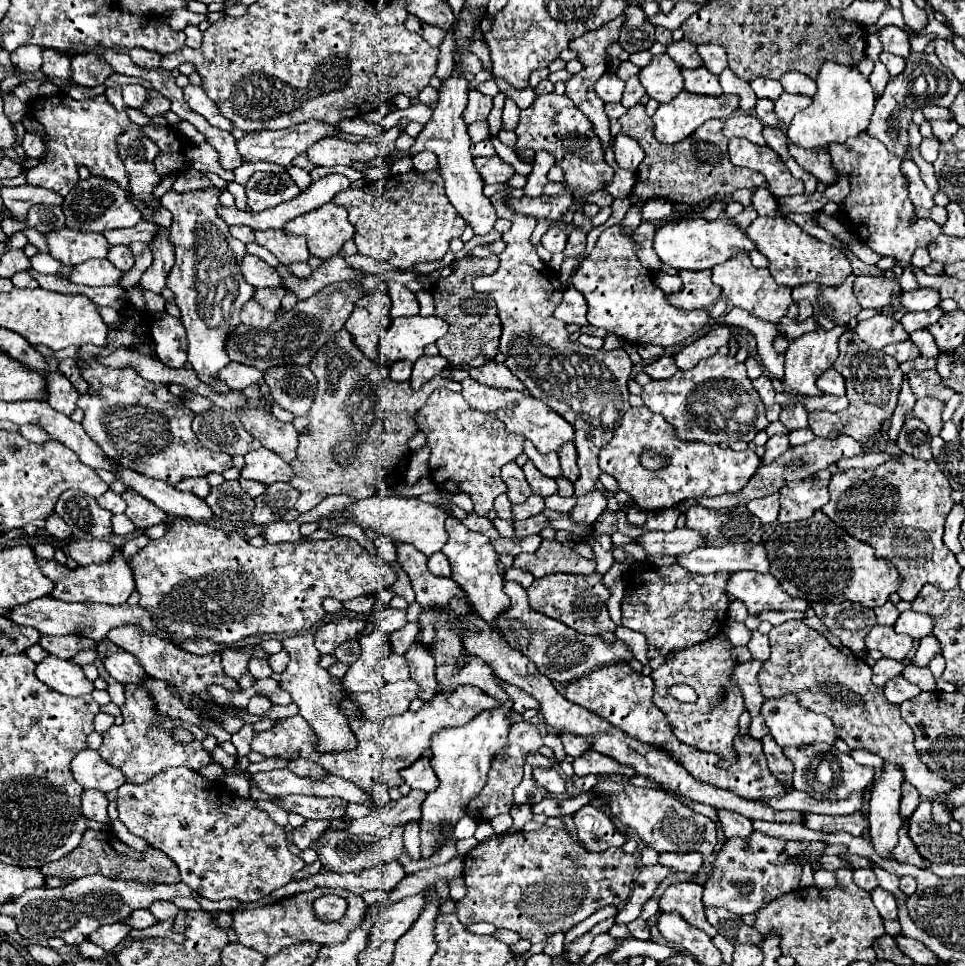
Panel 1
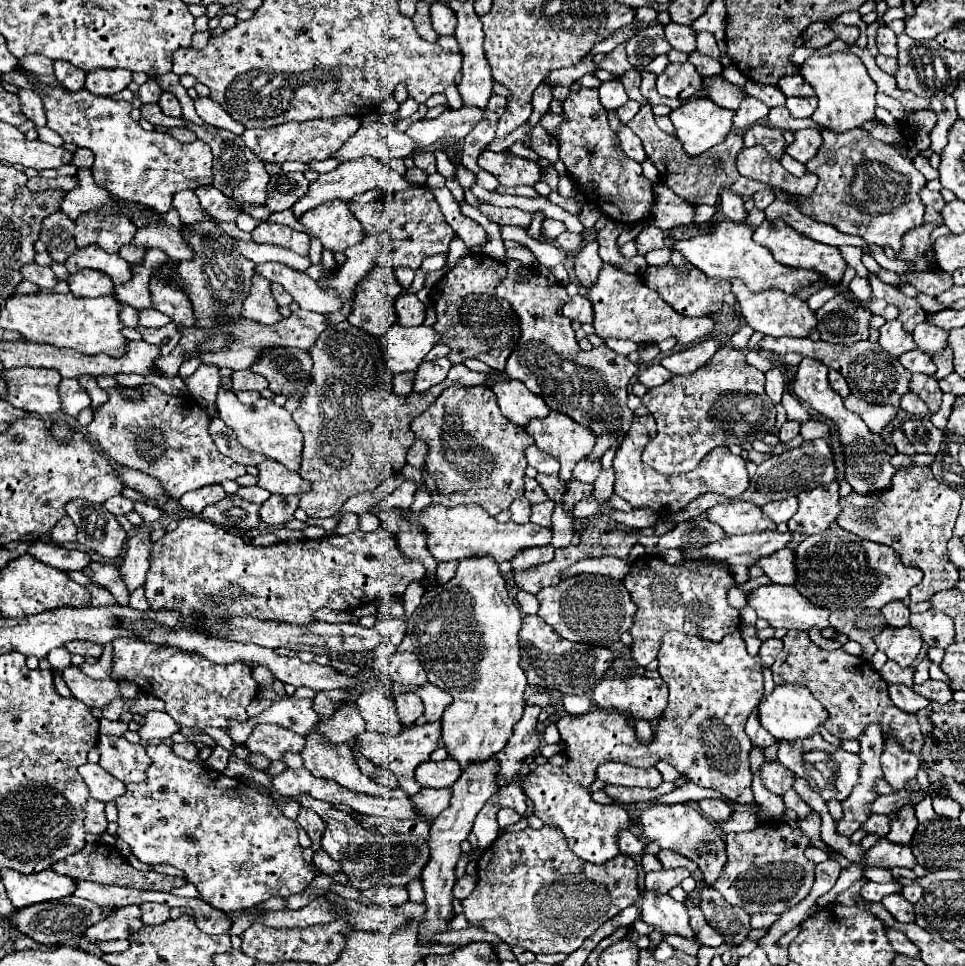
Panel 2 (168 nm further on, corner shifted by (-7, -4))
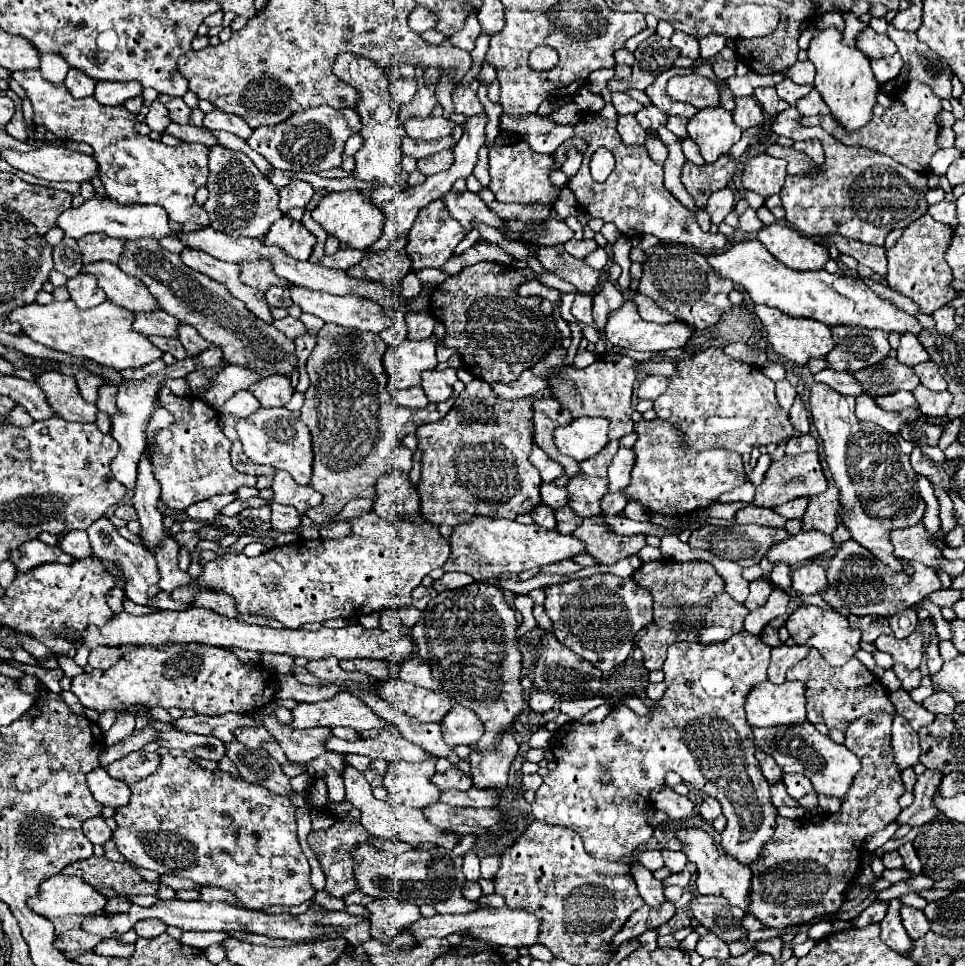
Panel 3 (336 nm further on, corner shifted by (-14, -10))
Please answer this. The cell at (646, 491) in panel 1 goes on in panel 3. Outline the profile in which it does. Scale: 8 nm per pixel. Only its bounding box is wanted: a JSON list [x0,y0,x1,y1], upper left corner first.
[628,418,744,516]

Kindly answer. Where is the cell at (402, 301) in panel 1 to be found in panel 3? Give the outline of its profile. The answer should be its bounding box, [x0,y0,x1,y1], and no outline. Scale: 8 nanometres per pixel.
[406,312,438,340]

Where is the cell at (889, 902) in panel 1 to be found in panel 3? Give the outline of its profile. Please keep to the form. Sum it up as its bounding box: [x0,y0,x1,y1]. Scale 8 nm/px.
[902,906,930,940]

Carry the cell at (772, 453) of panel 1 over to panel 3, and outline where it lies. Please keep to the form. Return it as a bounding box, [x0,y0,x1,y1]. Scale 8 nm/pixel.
[790,396,810,434]

